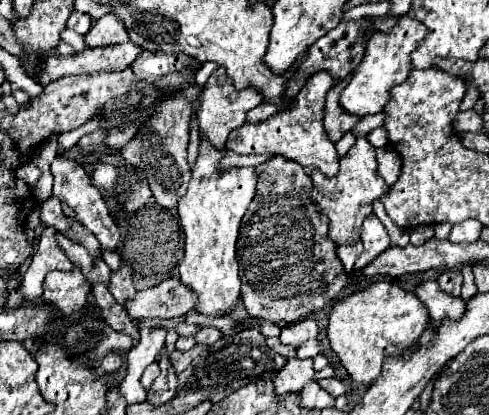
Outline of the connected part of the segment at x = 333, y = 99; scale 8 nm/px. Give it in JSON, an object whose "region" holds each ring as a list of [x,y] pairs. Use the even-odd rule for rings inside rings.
{"region":[[[350,76],[342,78],[332,90],[328,90],[326,94],[326,108],[324,108],[324,128],[326,128],[326,134],[330,136],[332,142],[338,142],[348,130],[352,130],[362,118],[356,118],[354,114],[348,114],[342,110],[340,102],[338,102],[338,96],[342,92],[342,86],[346,86]]]}

